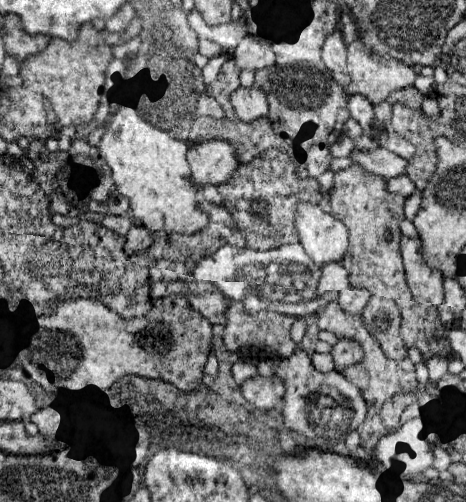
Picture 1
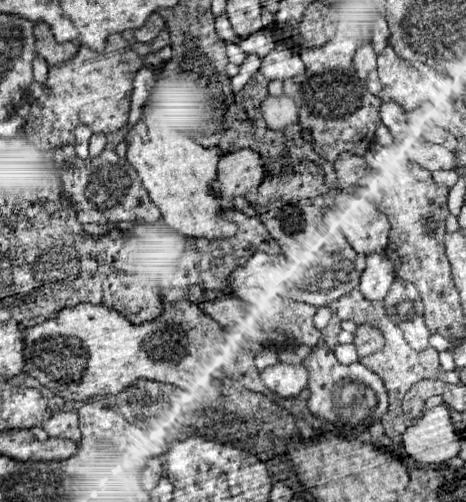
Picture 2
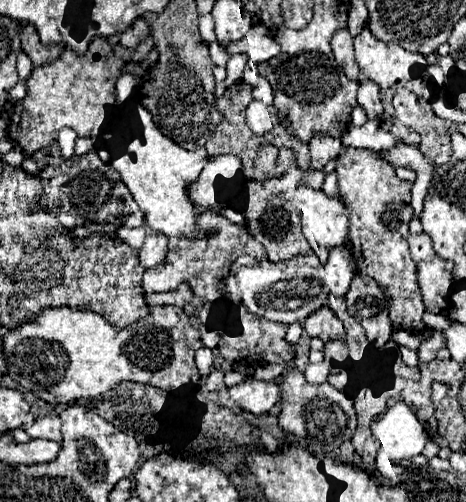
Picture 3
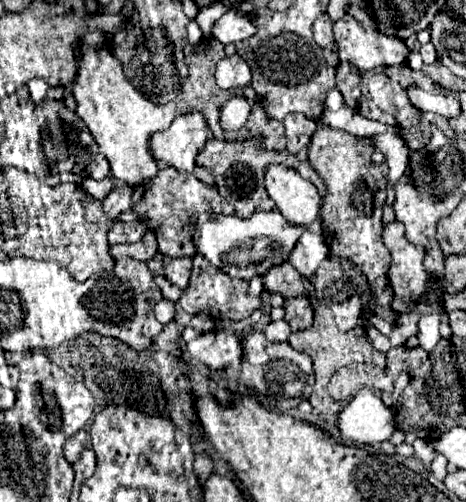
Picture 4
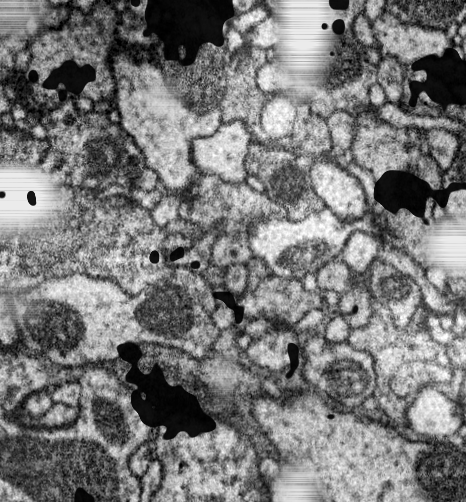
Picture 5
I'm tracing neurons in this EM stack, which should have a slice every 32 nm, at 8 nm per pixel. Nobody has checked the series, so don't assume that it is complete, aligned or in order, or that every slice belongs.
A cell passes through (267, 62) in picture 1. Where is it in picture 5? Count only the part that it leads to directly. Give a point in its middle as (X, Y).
(269, 34)

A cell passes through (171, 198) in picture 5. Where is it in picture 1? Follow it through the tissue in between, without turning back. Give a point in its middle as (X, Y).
(137, 240)

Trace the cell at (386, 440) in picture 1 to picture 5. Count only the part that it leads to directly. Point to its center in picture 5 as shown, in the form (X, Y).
(432, 415)

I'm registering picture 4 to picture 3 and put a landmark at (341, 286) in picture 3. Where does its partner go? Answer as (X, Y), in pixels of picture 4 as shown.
(312, 269)

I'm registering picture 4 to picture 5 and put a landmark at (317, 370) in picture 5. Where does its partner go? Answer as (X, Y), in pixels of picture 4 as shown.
(257, 369)

